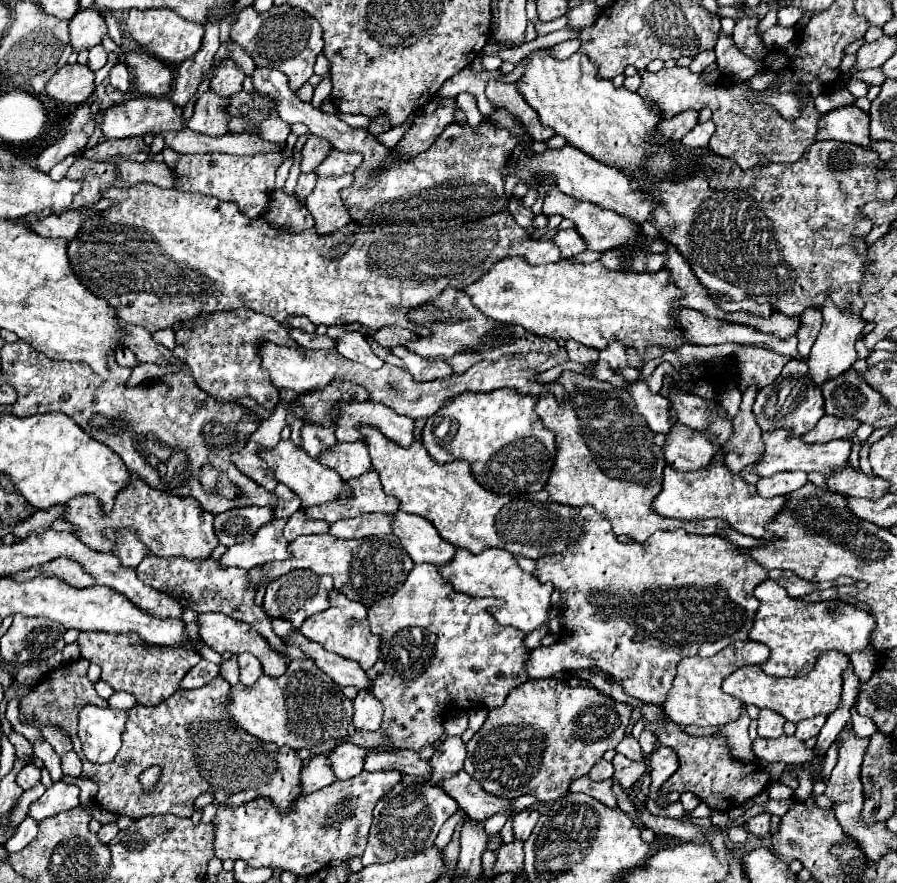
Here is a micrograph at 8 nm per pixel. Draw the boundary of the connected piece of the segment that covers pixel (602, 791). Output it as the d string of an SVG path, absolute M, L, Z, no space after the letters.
M590 776L576 778L576 782L570 782L570 792L584 792L600 802L604 802L610 808L616 808L616 796L612 792L612 778L608 780L592 780Z

